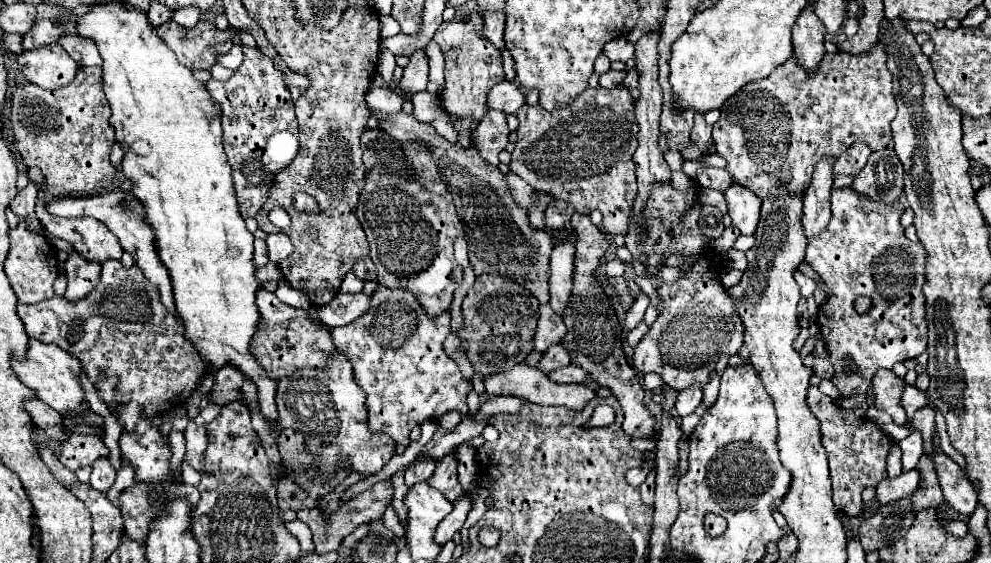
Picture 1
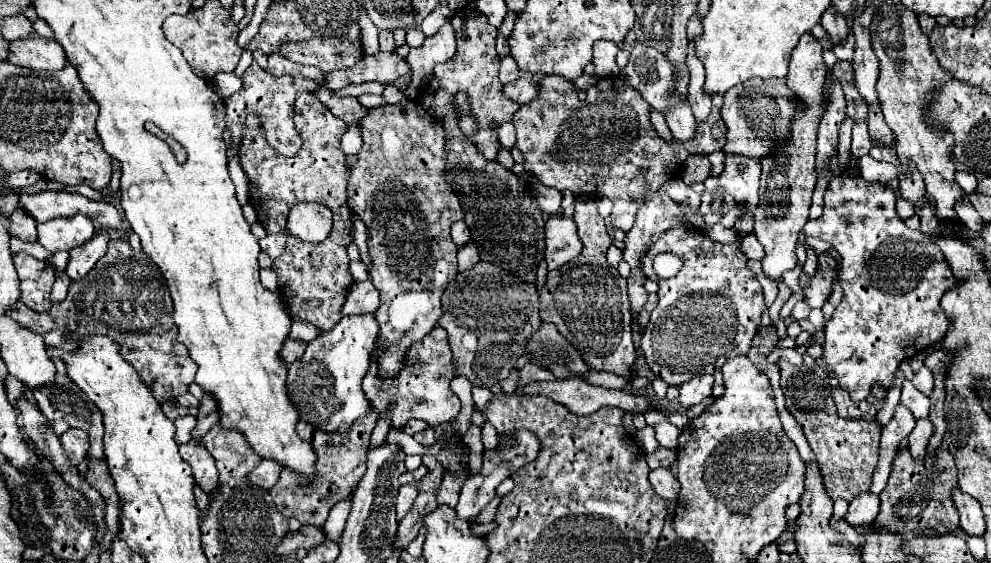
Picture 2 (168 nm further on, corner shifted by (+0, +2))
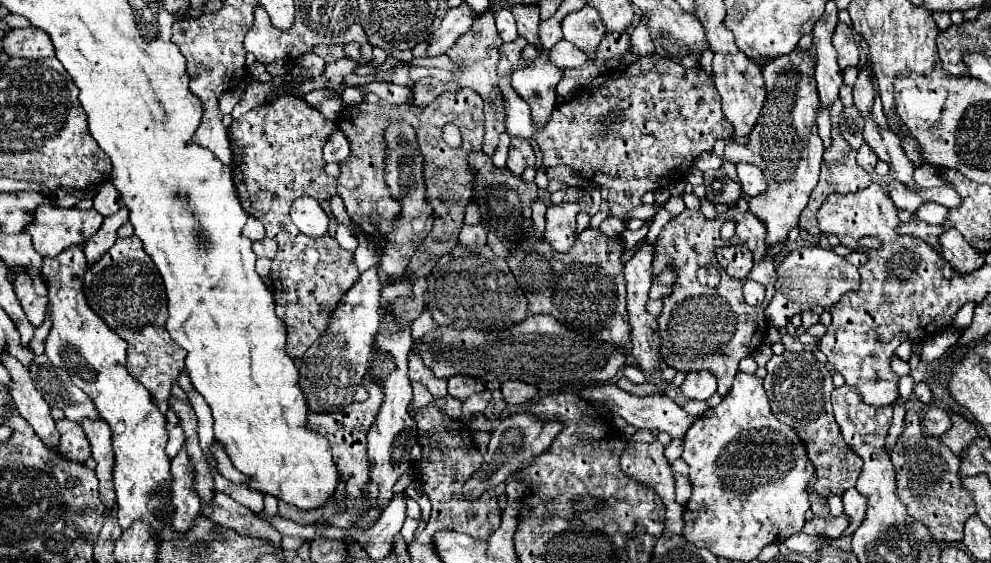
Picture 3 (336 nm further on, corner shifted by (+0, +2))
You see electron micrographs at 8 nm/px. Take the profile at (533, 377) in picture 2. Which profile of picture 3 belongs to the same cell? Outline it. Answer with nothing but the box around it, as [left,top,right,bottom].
[501,380,539,404]

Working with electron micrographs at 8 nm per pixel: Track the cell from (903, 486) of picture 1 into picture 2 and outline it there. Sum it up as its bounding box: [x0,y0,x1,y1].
[845,492,879,528]

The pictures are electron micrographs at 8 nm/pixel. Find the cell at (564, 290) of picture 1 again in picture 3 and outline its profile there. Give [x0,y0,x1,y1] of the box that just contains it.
[545,202,581,252]

